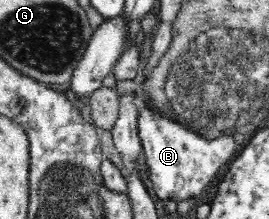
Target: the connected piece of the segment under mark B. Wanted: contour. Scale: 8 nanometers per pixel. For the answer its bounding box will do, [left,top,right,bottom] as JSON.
[138,107,238,201]

